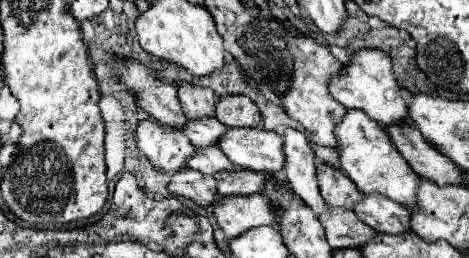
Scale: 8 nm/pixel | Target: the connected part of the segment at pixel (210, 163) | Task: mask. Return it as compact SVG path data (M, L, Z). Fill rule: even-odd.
M215 145L215 147L203 147L203 149L195 149L195 155L191 155L191 159L187 159L187 167L197 169L205 175L217 173L217 171L233 171L233 163L223 155L223 151Z

